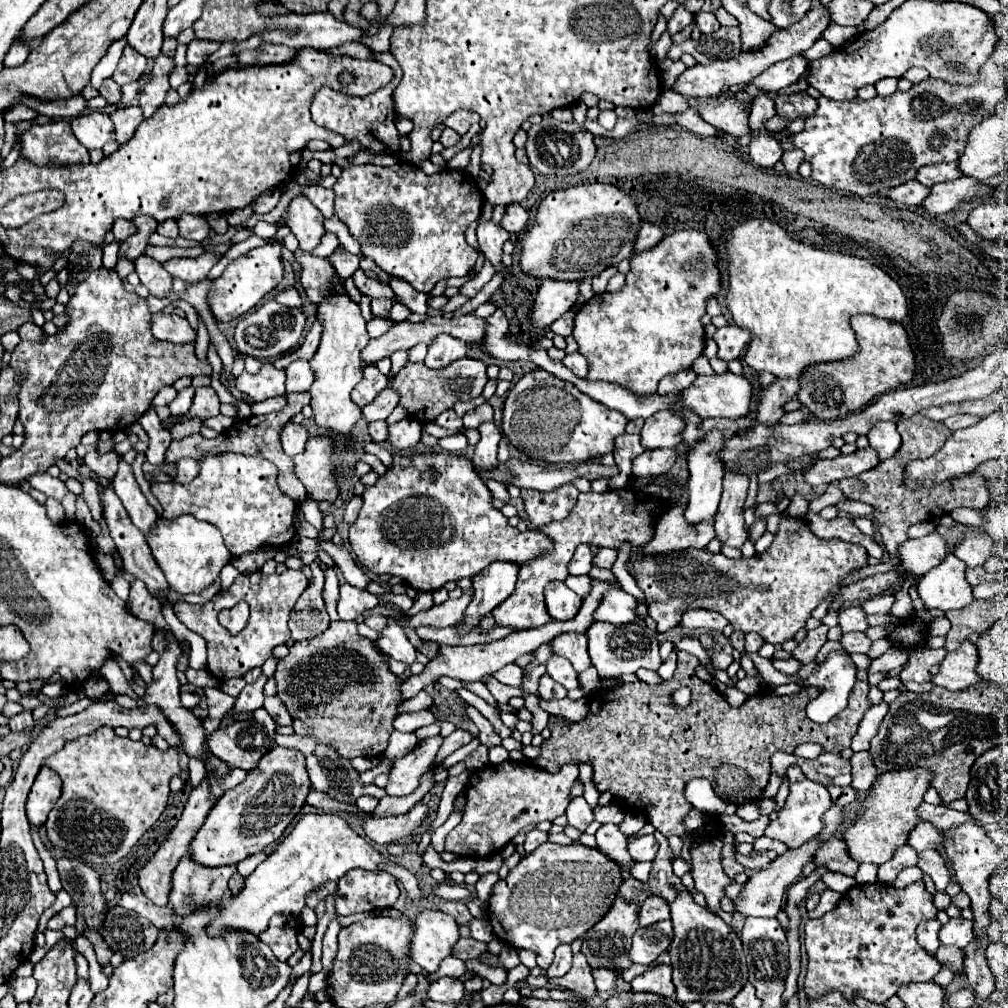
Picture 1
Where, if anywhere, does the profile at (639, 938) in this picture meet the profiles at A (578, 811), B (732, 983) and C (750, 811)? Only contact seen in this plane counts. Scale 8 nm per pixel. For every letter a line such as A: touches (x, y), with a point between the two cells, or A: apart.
A: apart
B: touches (673, 933)
C: apart

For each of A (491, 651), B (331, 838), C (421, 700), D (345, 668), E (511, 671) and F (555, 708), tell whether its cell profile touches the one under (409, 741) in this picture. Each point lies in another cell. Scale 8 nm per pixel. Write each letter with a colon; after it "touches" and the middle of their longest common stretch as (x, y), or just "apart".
A: apart
B: apart
C: apart
D: touches (387, 743)
E: apart
F: apart

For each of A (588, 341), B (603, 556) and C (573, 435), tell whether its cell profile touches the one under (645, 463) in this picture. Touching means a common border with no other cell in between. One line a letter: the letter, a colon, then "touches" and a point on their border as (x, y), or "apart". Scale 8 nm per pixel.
A: apart
B: apart
C: apart

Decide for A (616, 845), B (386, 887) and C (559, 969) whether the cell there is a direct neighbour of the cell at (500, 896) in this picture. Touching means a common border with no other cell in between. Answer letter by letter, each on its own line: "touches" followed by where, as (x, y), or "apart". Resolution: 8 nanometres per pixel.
A: touches (611, 858)
B: apart
C: touches (554, 952)

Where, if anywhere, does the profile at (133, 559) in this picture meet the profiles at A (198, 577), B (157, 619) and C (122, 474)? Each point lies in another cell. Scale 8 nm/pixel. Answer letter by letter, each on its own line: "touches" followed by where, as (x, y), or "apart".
A: touches (156, 561)
B: touches (145, 585)
C: touches (132, 521)

